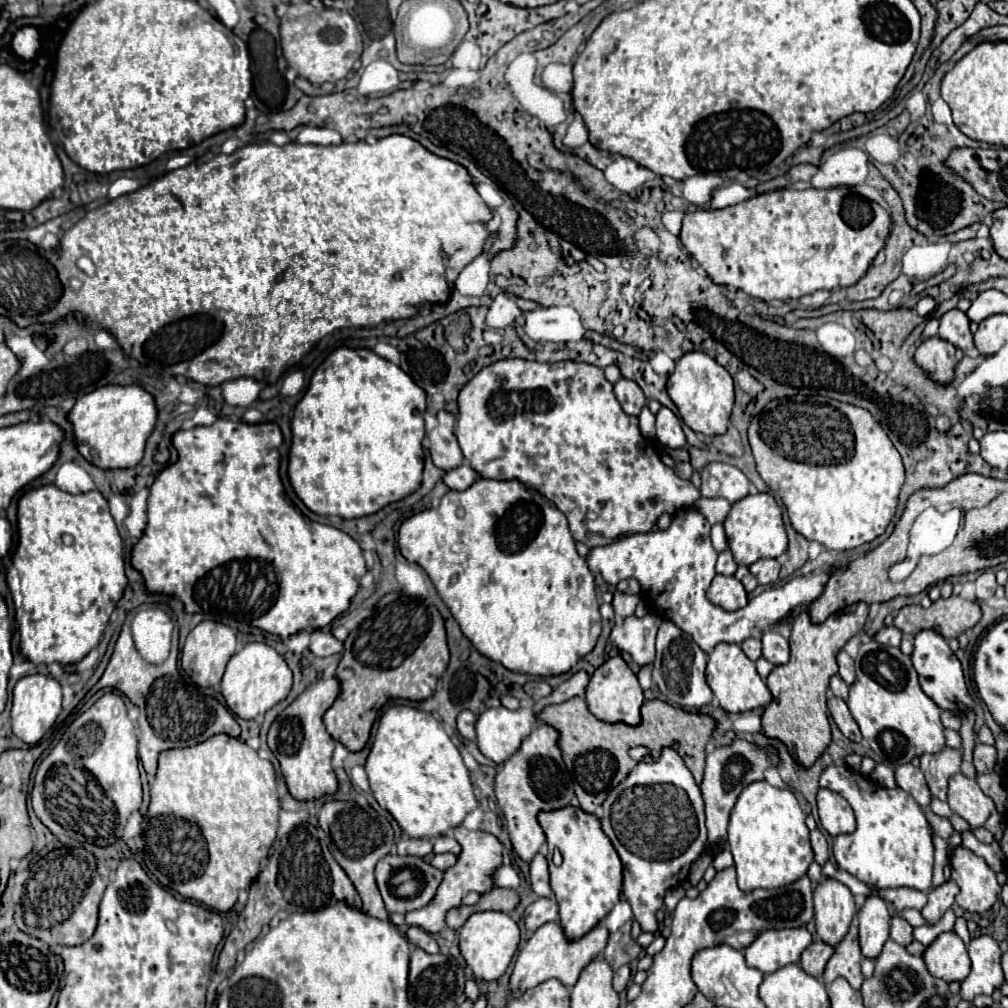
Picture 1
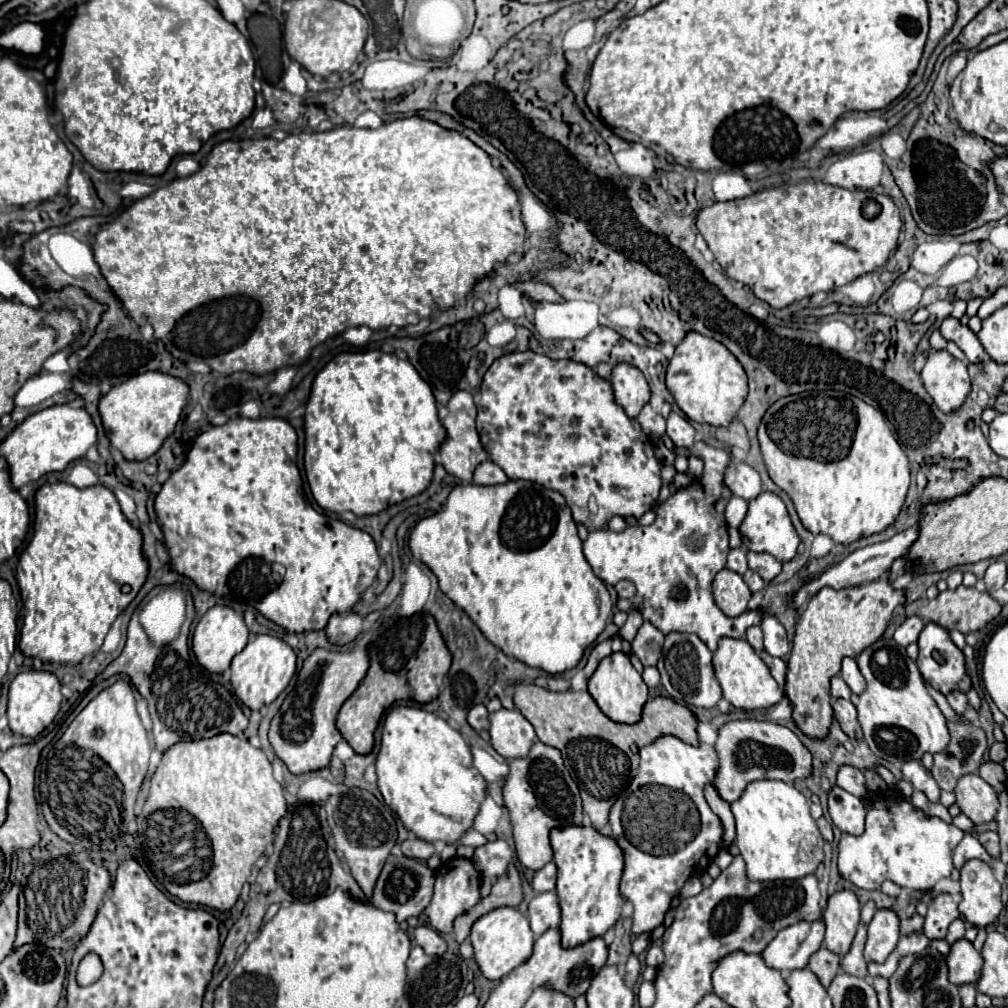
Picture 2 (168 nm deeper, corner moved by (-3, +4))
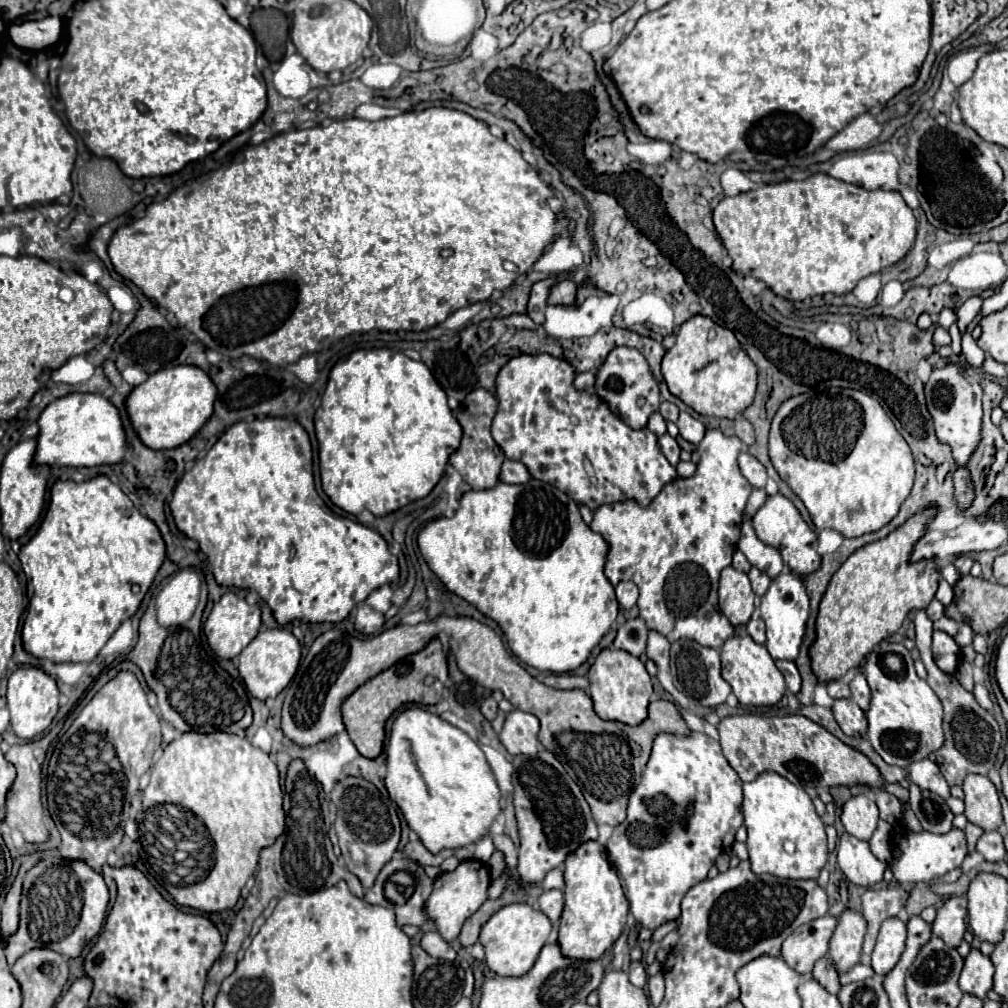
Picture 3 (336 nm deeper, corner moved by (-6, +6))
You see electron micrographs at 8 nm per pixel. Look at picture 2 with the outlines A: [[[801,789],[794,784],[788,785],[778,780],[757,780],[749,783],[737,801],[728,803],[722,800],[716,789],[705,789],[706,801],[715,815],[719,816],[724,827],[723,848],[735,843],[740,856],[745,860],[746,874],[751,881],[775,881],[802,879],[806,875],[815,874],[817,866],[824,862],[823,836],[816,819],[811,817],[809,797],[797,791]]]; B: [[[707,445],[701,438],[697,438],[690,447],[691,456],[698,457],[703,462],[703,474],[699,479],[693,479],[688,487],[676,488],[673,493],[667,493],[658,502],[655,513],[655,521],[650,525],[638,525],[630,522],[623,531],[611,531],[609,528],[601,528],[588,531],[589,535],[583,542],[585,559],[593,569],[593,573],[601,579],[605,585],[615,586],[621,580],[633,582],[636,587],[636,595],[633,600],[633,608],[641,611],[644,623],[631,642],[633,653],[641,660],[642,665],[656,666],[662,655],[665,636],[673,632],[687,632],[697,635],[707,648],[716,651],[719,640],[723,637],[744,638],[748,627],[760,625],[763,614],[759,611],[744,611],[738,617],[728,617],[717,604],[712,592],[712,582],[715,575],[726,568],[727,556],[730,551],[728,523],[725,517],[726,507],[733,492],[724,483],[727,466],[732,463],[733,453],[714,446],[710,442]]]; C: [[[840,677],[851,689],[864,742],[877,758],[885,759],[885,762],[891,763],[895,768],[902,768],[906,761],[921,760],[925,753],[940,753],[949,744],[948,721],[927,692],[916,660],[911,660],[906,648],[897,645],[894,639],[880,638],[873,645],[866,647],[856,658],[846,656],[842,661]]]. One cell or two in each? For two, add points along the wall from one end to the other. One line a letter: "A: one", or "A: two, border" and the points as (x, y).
A: two, border (730, 803), (735, 821), (734, 842)
B: two, border (644, 621), (648, 620), (665, 635)
C: two, border (855, 658), (854, 660), (866, 686), (858, 695), (853, 697)

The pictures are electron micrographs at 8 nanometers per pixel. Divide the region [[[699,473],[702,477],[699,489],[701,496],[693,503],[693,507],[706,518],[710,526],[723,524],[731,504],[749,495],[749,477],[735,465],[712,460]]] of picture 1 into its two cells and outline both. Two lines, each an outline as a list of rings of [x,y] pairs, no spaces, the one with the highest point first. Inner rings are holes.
[[[710,460],[699,473],[702,477],[699,490],[703,498],[724,498],[734,504],[749,495],[749,477],[735,465]]]
[[[700,498],[693,503],[693,507],[706,518],[710,526],[714,524],[723,524],[726,514],[730,510],[731,503],[724,498]]]

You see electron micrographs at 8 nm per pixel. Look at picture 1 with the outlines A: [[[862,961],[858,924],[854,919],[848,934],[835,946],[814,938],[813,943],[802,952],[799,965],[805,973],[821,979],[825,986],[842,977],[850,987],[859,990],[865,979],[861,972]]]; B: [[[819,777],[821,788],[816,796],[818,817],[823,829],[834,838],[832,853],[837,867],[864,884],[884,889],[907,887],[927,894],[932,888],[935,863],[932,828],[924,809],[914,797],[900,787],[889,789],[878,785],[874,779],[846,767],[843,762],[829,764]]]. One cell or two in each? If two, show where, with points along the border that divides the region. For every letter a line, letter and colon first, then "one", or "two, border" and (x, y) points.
A: two, border (834, 946), (833, 953), (823, 966), (820, 978)
B: two, border (821, 788), (837, 792), (849, 804), (855, 818), (852, 832), (833, 837)

